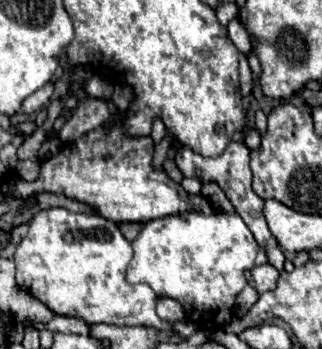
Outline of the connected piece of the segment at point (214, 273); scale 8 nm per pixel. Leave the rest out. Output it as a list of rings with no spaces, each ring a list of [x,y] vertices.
[[[184,212],[176,216],[166,216],[158,220],[150,220],[144,224],[138,238],[132,242],[134,258],[128,266],[126,280],[130,284],[148,284],[156,296],[168,296],[182,304],[186,316],[200,330],[216,330],[224,328],[234,318],[234,304],[240,290],[246,286],[244,272],[254,268],[254,258],[258,252],[258,244],[238,214],[200,214],[200,212]]]

